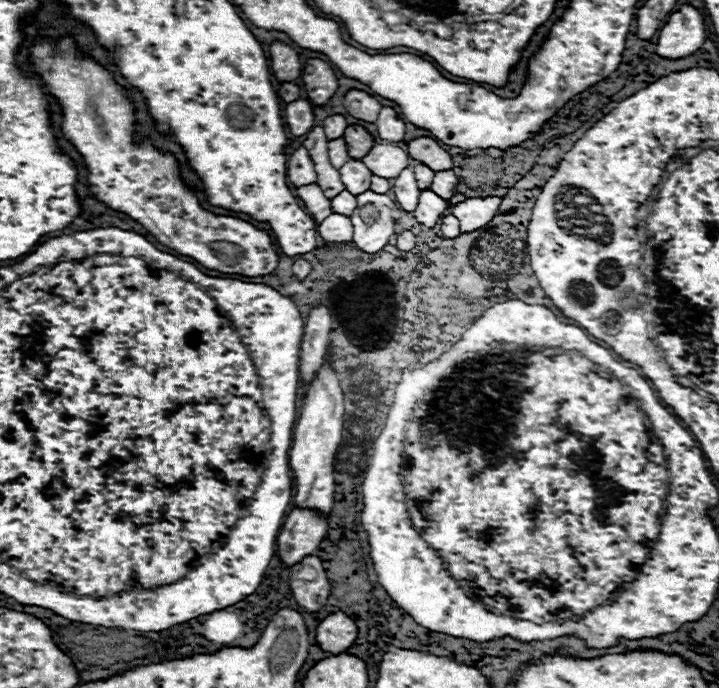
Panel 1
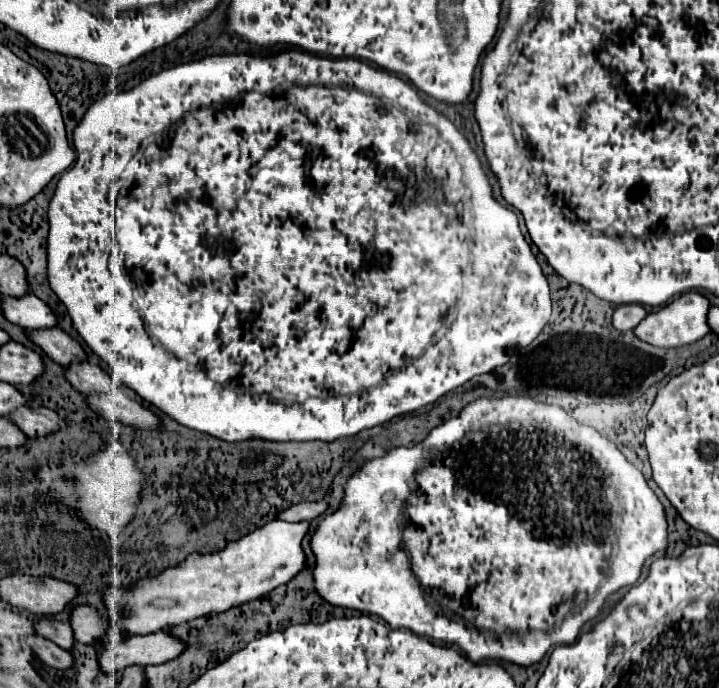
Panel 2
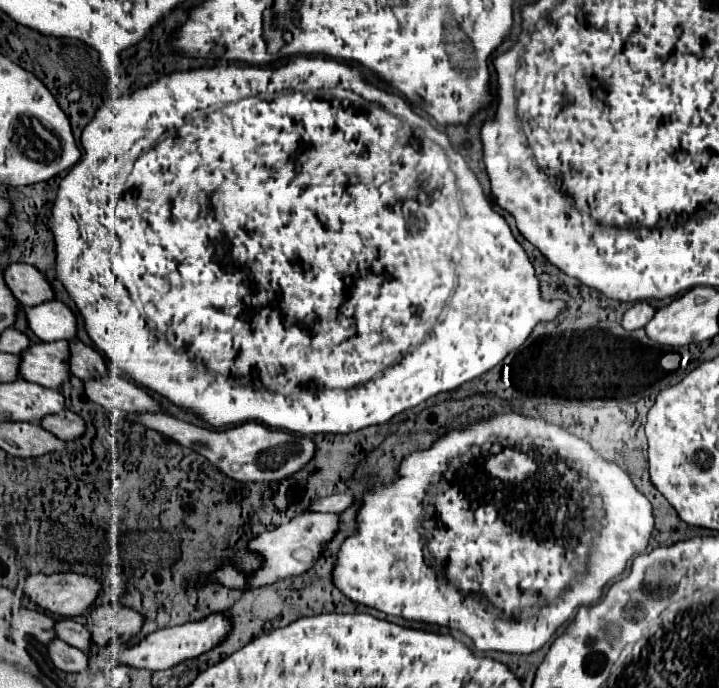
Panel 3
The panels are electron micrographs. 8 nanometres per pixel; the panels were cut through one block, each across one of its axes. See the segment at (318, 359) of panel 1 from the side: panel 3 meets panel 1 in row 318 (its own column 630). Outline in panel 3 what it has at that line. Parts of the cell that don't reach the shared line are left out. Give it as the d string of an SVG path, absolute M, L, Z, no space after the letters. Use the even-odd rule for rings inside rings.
M636 302L636 304L632 304L632 306L624 312L620 326L622 326L624 330L644 328L644 326L650 322L650 318L654 316L654 312L656 312L656 310L654 310L650 304L646 304L646 302Z

